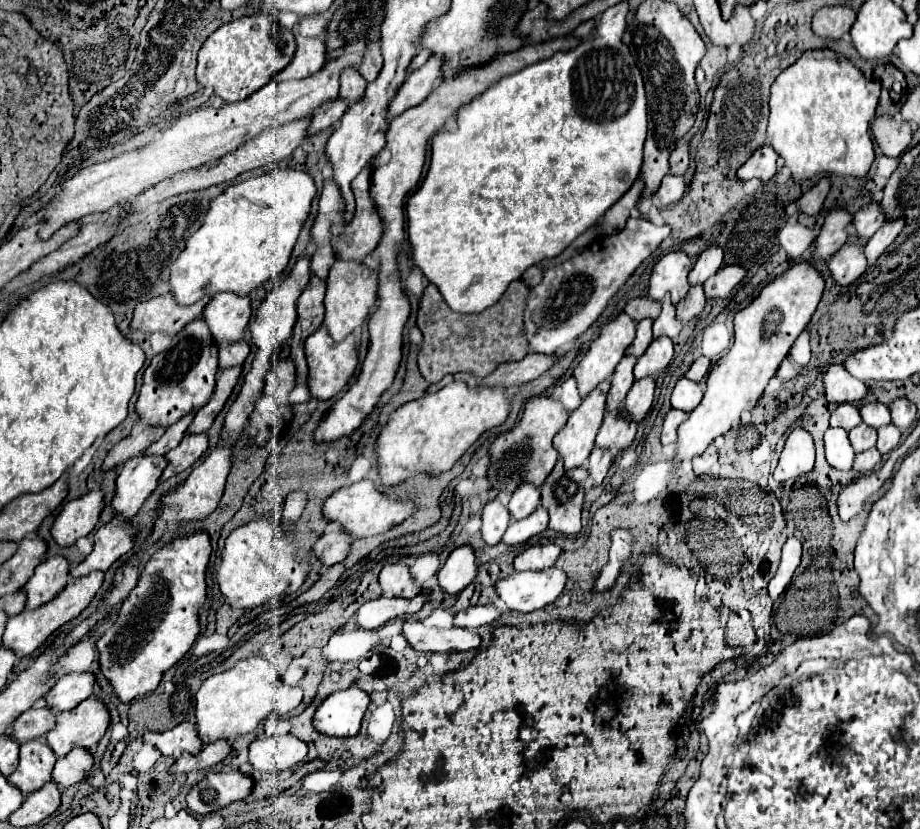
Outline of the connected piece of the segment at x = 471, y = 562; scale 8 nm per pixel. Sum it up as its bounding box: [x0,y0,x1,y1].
[437,545,477,595]

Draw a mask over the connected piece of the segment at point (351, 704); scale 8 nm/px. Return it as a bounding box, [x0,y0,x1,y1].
[313,687,371,737]

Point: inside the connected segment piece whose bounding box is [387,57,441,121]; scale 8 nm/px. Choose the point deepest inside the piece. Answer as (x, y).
(420, 83)

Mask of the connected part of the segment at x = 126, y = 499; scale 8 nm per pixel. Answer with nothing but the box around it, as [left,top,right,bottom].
[111,455,165,519]

